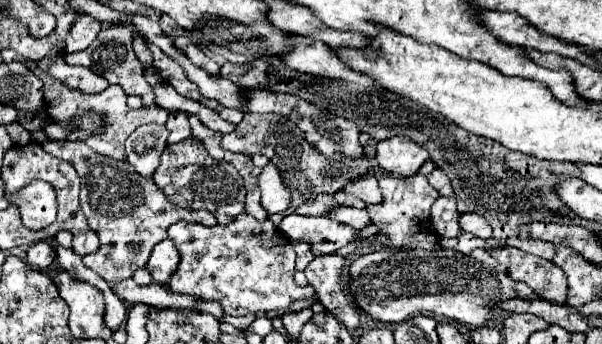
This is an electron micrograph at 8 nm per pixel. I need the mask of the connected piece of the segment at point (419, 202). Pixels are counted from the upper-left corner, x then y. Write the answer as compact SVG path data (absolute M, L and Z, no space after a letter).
M420 172L404 180L384 176L380 178L380 190L384 194L382 206L368 206L366 210L372 218L372 224L376 224L380 232L390 238L388 246L434 250L438 246L438 236L434 234L434 230L430 230L430 206L436 202L438 192L428 184L426 176Z

